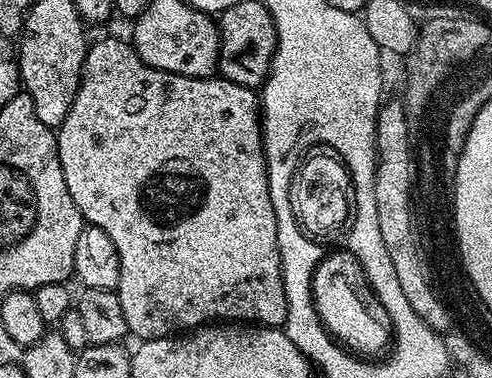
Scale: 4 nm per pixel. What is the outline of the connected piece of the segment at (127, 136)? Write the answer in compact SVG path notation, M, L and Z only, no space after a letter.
M101 39L98 43L90 42L85 53L85 64L81 70L81 87L75 93L75 101L71 105L71 113L63 121L61 127L56 128L57 148L59 149L59 165L63 165L63 181L67 181L67 189L71 193L71 201L79 209L82 220L90 227L103 229L111 241L115 241L115 249L119 253L119 265L121 266L121 276L116 285L116 293L119 301L123 305L123 317L127 317L129 335L138 340L146 339L167 339L176 336L178 333L189 333L199 327L212 324L214 321L232 321L237 325L256 325L259 327L284 328L287 321L287 293L283 285L283 273L281 272L281 254L279 253L279 241L277 240L277 222L275 221L275 205L271 205L271 193L269 192L269 170L265 164L265 137L261 130L261 105L259 95L254 88L244 87L238 83L233 83L224 77L206 77L196 79L186 75L176 75L170 71L160 71L151 65L144 63L137 50L133 48L132 42L121 39Z

